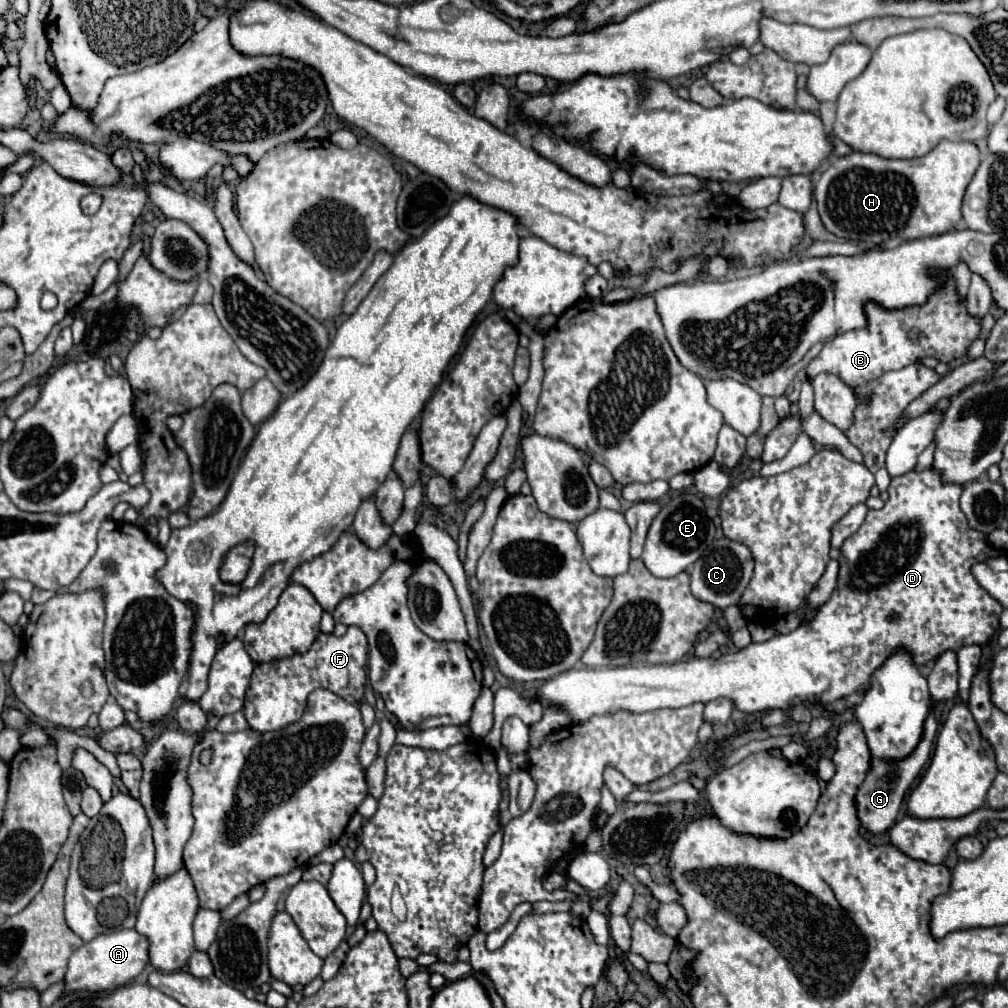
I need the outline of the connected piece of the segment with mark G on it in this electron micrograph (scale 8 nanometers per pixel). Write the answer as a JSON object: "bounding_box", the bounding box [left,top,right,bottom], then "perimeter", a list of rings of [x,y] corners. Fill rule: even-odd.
{"bounding_box":[856,715,936,833],"perimeter":[[[928,715],[926,725],[924,725],[924,737],[918,743],[918,749],[914,749],[914,753],[910,757],[906,757],[904,761],[892,761],[892,765],[888,761],[878,761],[872,759],[872,767],[870,767],[870,777],[866,777],[866,781],[862,783],[862,787],[858,789],[856,801],[858,801],[858,817],[862,821],[862,825],[872,831],[872,833],[880,833],[886,831],[894,825],[896,815],[902,807],[904,795],[910,789],[910,785],[914,783],[914,779],[918,777],[922,765],[926,763],[928,755],[930,755],[930,747],[932,747],[932,739],[936,735],[936,721],[932,715]]]}

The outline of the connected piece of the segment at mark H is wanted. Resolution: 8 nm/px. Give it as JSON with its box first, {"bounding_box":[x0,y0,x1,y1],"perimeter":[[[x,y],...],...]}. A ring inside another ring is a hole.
{"bounding_box":[814,141,980,247],"perimeter":[[[940,141],[928,155],[908,161],[884,159],[874,153],[852,151],[846,157],[836,157],[830,161],[830,167],[820,175],[814,187],[814,199],[818,203],[818,213],[826,231],[854,243],[866,243],[872,247],[890,237],[936,237],[950,231],[962,219],[964,191],[972,181],[978,165],[980,151],[972,141]]]}

